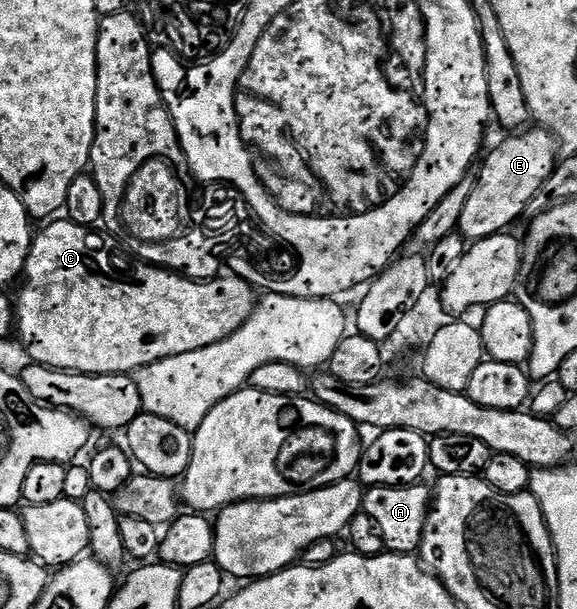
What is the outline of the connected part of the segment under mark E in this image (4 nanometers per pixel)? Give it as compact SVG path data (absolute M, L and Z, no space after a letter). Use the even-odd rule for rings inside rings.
M525 129L520 133L510 134L489 156L484 156L476 172L477 184L471 189L471 197L463 209L459 228L466 240L476 241L492 235L508 232L517 218L525 215L527 205L535 193L551 177L554 167L559 162L559 144L544 129Z

